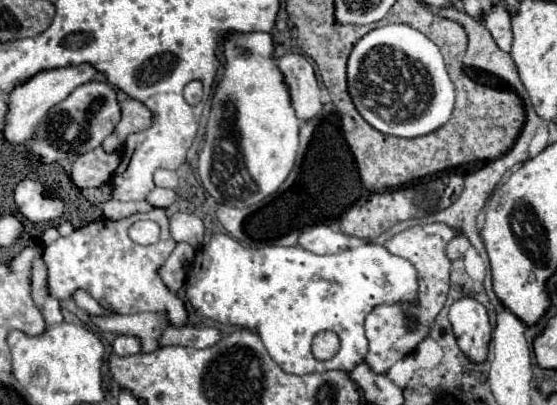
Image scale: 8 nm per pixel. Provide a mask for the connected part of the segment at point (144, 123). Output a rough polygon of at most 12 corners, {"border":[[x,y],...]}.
{"border":[[121,101],[117,131],[101,145],[115,151],[127,135],[151,127],[151,111],[141,101]]}

